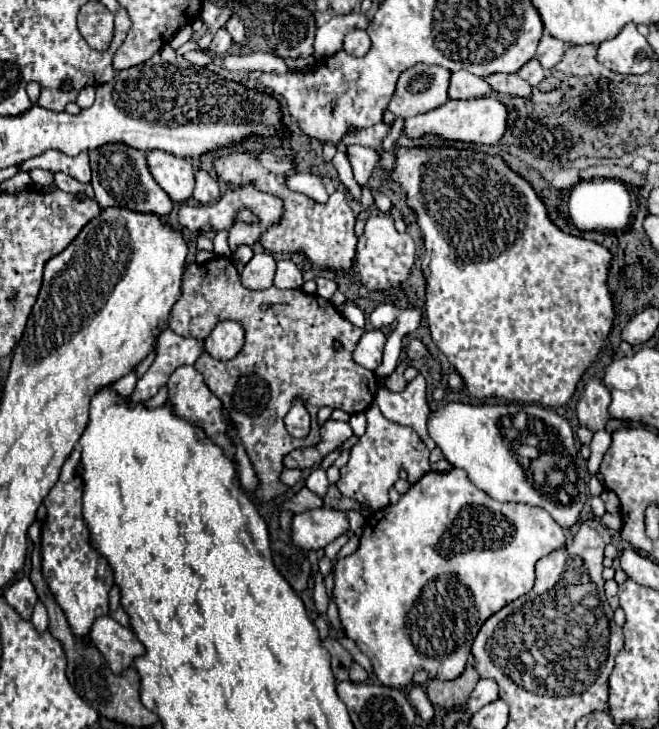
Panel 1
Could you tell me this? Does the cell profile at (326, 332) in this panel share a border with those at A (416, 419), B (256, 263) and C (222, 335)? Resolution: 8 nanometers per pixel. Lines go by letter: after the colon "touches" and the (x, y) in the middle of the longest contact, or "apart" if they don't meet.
A: touches (376, 394)
B: touches (252, 289)
C: touches (243, 339)

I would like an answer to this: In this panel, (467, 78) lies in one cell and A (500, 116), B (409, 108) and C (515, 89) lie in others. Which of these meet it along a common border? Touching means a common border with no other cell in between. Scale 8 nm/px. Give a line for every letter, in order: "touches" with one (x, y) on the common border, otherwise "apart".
A: touches (470, 98)
B: touches (448, 86)
C: touches (490, 84)

